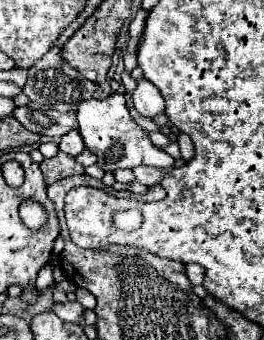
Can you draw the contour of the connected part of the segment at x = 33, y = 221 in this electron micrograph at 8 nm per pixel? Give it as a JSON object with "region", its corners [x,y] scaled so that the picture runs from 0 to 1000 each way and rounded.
{"region":[[[91,588],[76,600],[76,641],[83,653],[114,671],[114,676],[144,676],[144,671],[167,671],[174,665],[174,647],[182,647],[182,629],[167,618],[159,600],[144,600],[136,588]]]}

